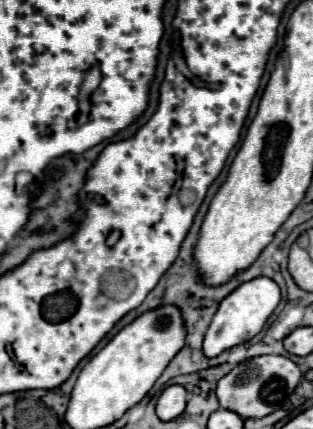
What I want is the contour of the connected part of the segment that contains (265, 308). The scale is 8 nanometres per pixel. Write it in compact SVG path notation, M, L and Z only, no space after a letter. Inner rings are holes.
M259 276L259 278L253 278L245 284L241 284L219 304L219 308L211 320L211 326L207 328L205 340L203 340L203 354L207 358L213 358L237 344L249 342L253 336L257 336L263 330L267 318L273 314L279 300L281 300L281 290L271 278Z

